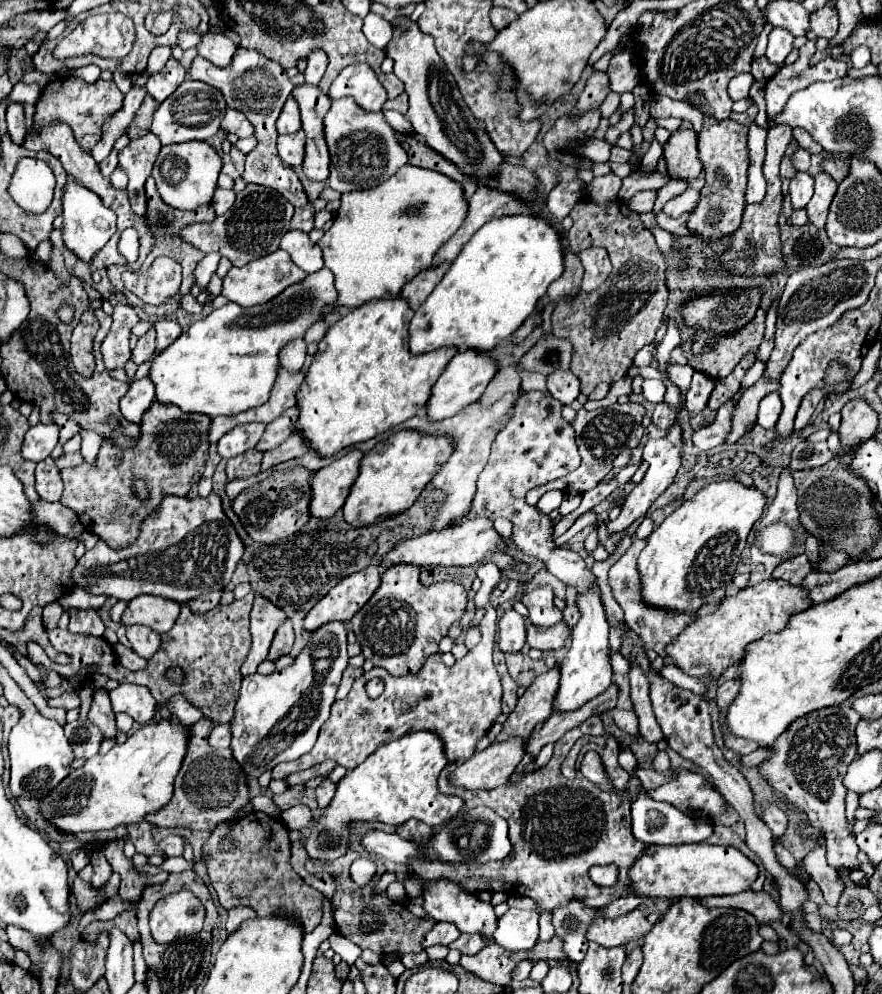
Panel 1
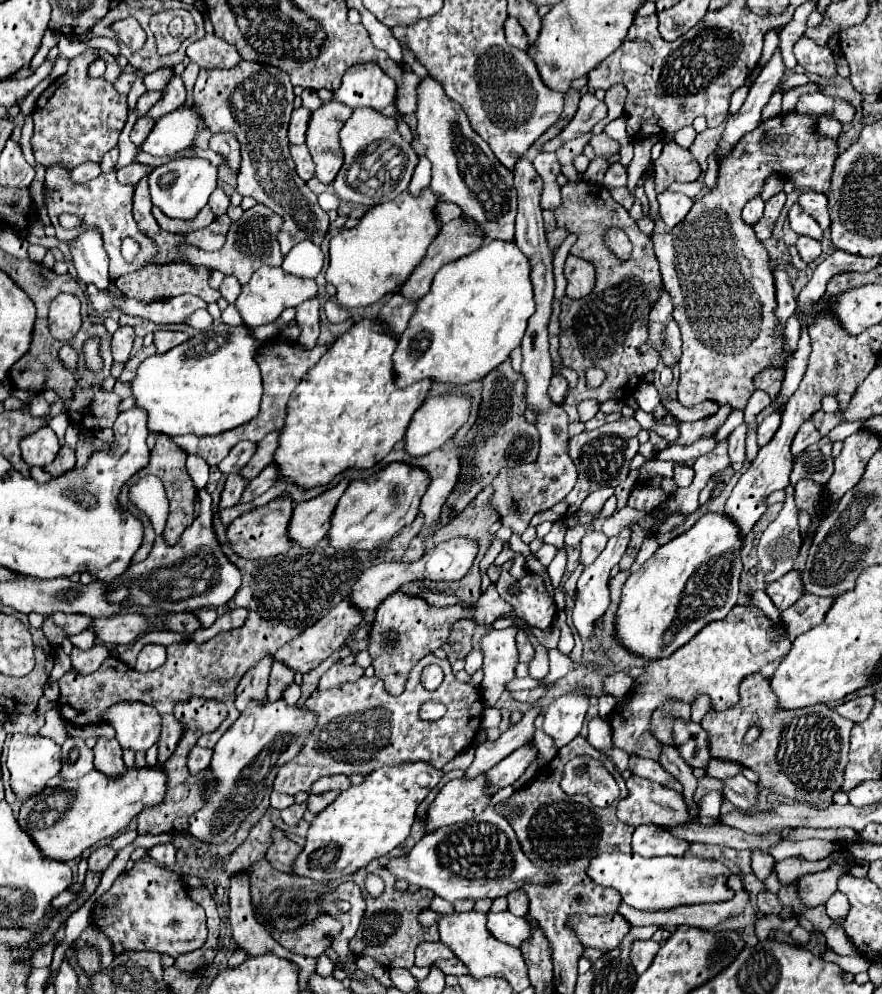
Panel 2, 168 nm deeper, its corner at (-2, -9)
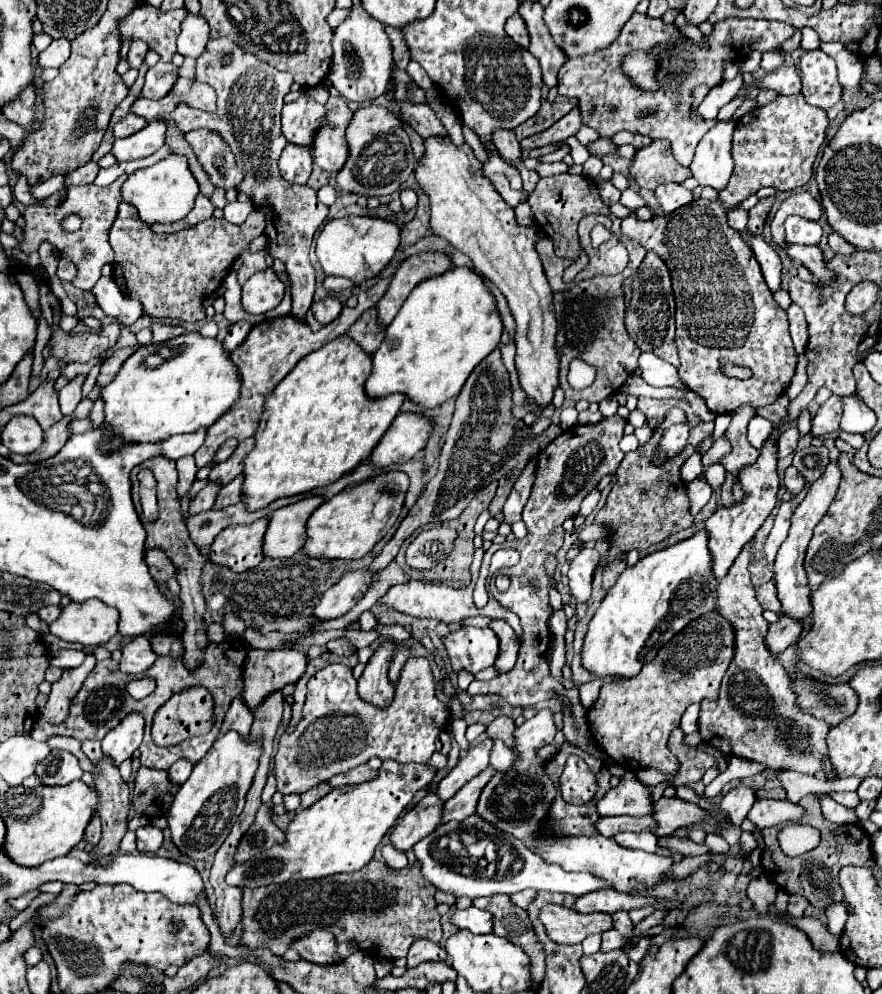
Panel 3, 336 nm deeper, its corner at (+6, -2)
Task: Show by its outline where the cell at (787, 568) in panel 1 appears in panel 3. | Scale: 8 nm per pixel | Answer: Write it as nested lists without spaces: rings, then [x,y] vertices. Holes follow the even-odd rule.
[[[769,580],[765,584],[761,584],[757,588],[757,600],[759,604],[765,608],[765,610],[773,610],[773,612],[781,612],[781,602],[779,602],[779,596],[777,596],[777,590],[775,590],[775,582]]]

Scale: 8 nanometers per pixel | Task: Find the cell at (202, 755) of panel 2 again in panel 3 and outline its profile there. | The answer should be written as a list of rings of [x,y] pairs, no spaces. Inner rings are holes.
[[[179,758],[179,760],[169,768],[169,778],[171,778],[173,782],[177,782],[177,784],[183,784],[183,782],[189,778],[191,768],[193,768],[193,764],[191,764],[187,758]]]

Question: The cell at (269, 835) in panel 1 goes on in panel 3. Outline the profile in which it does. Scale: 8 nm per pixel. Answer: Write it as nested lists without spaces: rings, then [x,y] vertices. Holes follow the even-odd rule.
[[[313,930],[303,938],[297,938],[291,942],[291,948],[297,950],[303,960],[309,960],[315,964],[339,962],[341,958],[337,958],[335,946],[337,946],[337,940],[327,930]]]

